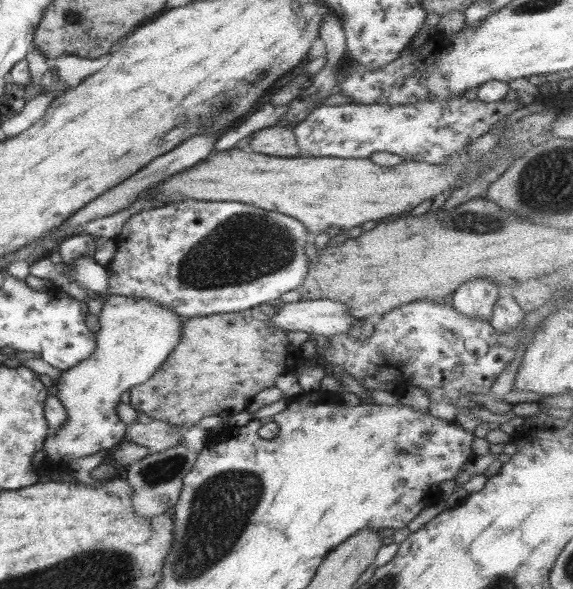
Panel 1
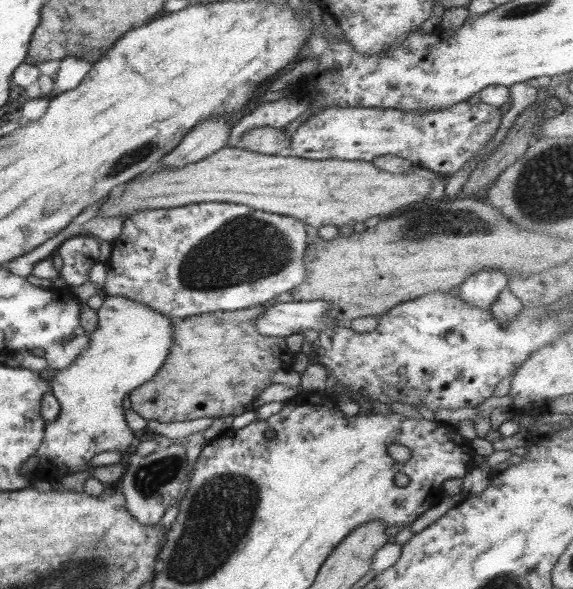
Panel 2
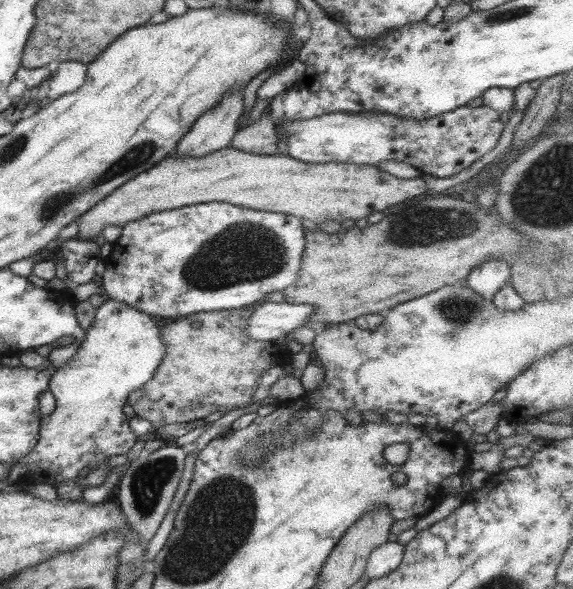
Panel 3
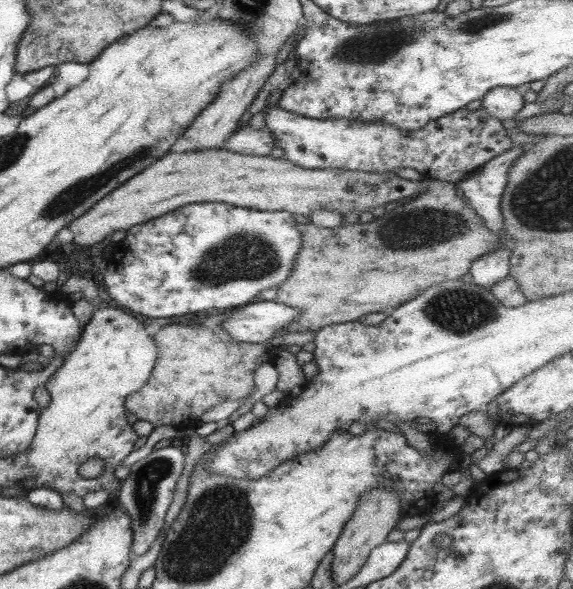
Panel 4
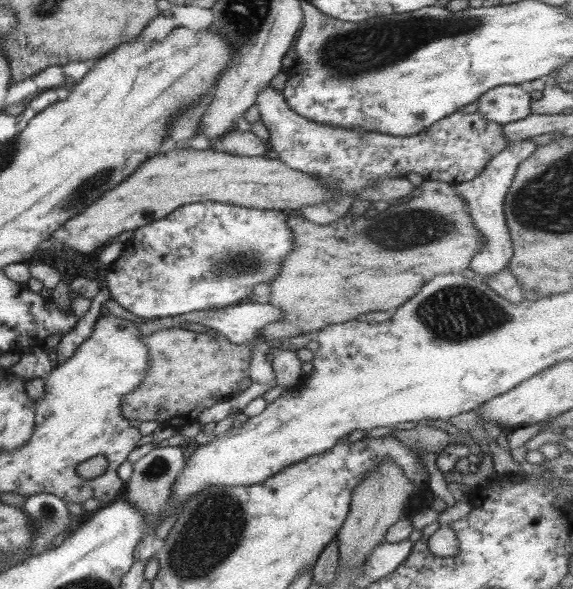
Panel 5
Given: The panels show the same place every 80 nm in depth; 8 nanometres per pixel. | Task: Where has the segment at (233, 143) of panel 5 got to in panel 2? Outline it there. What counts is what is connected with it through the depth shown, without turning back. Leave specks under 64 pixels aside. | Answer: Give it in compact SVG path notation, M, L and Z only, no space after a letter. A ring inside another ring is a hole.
M262 126L246 132L236 147L265 155L276 155L279 150L290 146L290 139L283 129Z

